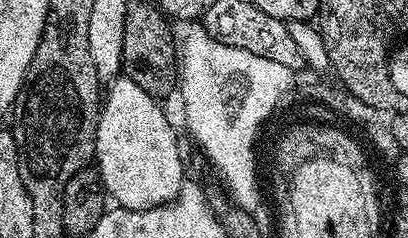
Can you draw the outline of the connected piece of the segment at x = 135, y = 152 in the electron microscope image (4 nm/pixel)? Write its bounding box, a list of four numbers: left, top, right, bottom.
[95,75,186,209]

